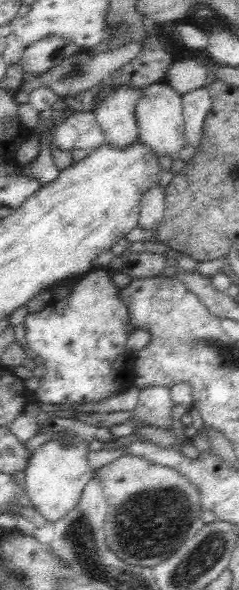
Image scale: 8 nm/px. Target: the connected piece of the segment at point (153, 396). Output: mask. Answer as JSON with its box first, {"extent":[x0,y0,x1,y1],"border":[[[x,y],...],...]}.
{"extent":[109,386,175,438],"border":[[[144,386],[140,389],[138,403],[134,408],[134,418],[130,423],[118,424],[109,428],[114,438],[133,434],[140,424],[171,428],[172,407],[175,405],[171,398],[171,388],[166,386]]]}

